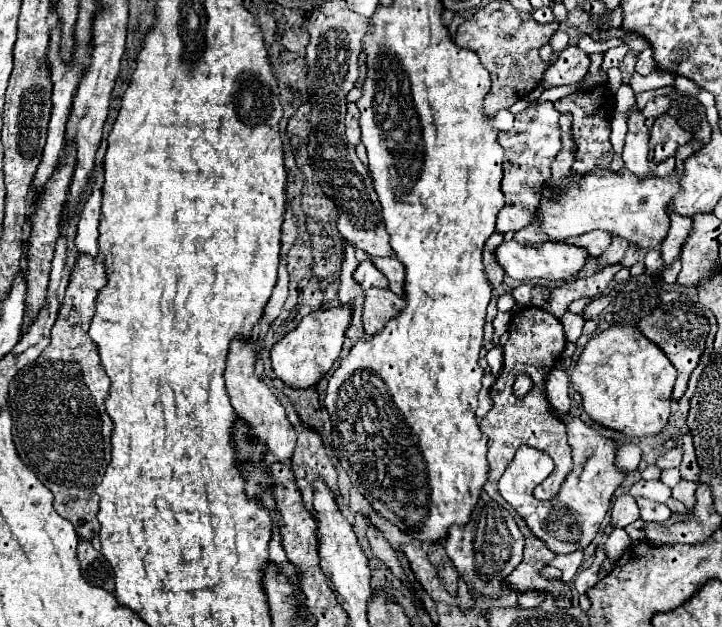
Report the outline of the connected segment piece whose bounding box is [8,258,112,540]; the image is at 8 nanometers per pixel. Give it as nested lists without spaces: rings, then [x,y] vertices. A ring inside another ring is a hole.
[[[78,258],[48,348],[14,376],[8,394],[8,408],[14,416],[14,444],[22,462],[52,490],[56,512],[70,520],[78,536],[86,540],[100,532],[94,488],[102,482],[110,462],[112,432],[112,420],[104,408],[110,384],[106,372],[102,372],[96,344],[88,336],[102,286],[106,286],[102,260]]]

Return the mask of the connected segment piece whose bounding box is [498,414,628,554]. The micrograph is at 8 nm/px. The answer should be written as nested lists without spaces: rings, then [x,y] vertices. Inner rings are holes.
[[[568,414],[562,418],[568,428],[568,444],[572,448],[574,468],[566,476],[560,492],[550,500],[536,500],[534,494],[526,494],[524,484],[524,462],[526,462],[526,446],[522,446],[516,452],[516,458],[510,462],[506,472],[502,474],[498,482],[498,490],[502,498],[526,520],[528,528],[546,542],[546,546],[556,554],[568,554],[578,548],[586,548],[600,524],[606,518],[606,512],[610,508],[610,498],[614,490],[620,486],[620,482],[628,476],[626,470],[620,470],[616,466],[616,454],[618,454],[618,442],[612,438],[602,436],[594,426],[588,426],[580,418]]]

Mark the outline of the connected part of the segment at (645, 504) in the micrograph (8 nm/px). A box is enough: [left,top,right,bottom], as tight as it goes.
[638,498,672,522]

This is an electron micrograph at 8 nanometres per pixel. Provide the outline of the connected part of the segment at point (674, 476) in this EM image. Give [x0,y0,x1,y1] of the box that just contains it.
[660,467,680,488]

